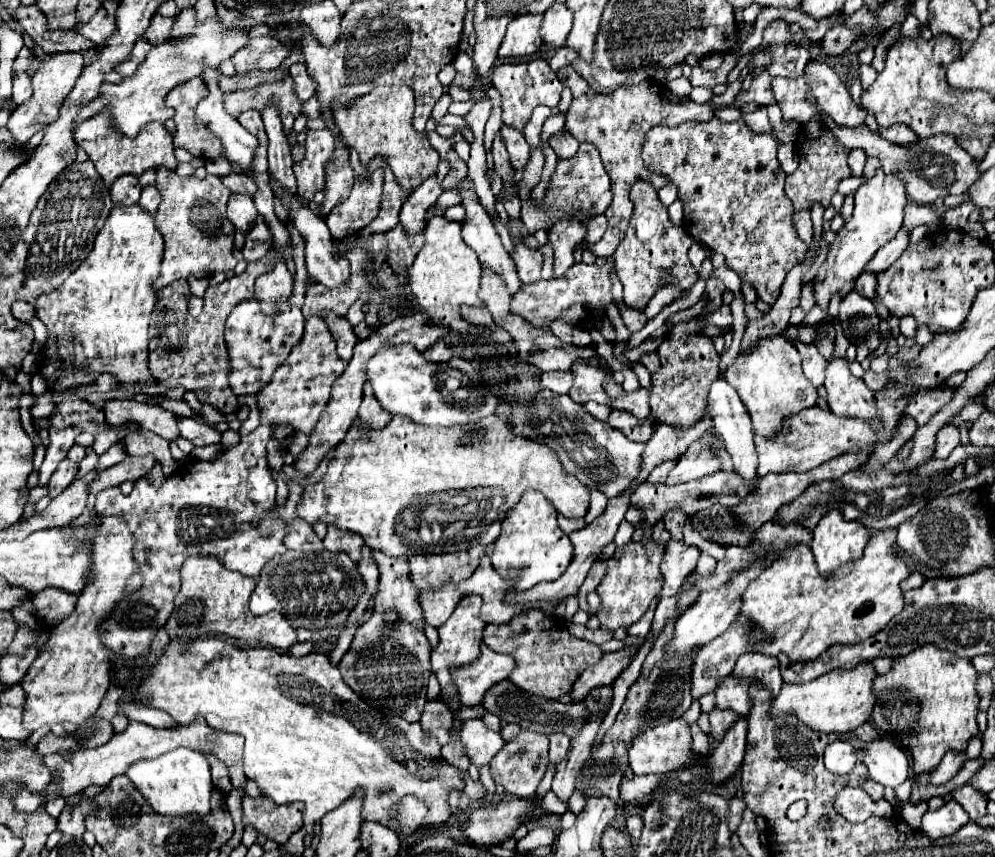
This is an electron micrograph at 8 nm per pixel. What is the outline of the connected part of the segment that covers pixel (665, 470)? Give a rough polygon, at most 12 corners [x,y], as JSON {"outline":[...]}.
{"outline":[[664,461],[648,475],[650,483],[664,483],[676,461]]}

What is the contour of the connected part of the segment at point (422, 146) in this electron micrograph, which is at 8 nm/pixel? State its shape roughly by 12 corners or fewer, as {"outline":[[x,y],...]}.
{"outline":[[380,87],[334,123],[364,165],[384,157],[404,189],[440,161],[414,131],[414,91]]}

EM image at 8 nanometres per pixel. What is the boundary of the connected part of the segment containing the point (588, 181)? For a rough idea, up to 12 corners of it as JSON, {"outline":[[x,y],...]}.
{"outline":[[582,143],[560,159],[542,205],[528,201],[530,233],[612,203],[598,149]]}

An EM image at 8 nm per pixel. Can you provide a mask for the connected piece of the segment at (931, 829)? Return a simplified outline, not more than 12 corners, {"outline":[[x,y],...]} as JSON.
{"outline":[[958,803],[924,813],[930,839],[954,835],[970,817]]}

